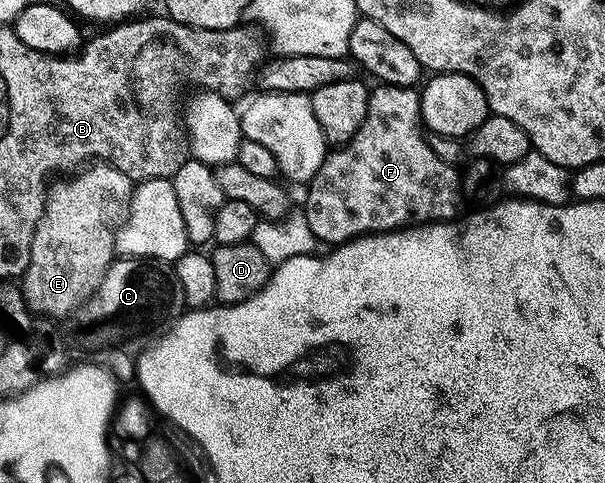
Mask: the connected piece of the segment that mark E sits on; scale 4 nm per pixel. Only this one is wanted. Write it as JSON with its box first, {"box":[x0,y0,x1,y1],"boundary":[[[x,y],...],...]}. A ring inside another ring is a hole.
{"box":[22,161,133,316],"boundary":[[[103,161],[93,162],[67,177],[57,178],[49,186],[48,199],[44,202],[44,212],[30,249],[30,265],[22,276],[24,299],[37,316],[76,313],[92,298],[106,277],[108,266],[117,258],[116,235],[128,216],[133,190],[133,179],[126,177],[126,173],[114,164]]]}

